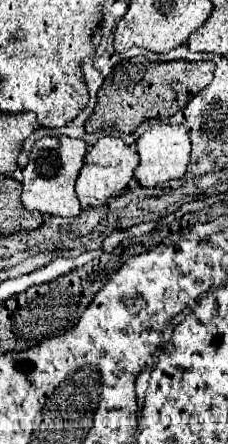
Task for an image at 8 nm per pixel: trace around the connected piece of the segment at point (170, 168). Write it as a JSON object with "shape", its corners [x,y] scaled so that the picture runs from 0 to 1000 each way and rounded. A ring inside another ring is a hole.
{"shape":[[[662,282],[610,313],[601,313],[601,345],[618,354],[610,376],[592,381],[592,403],[627,421],[689,421],[750,403],[794,403],[820,385],[838,318],[820,291],[803,282]]]}

